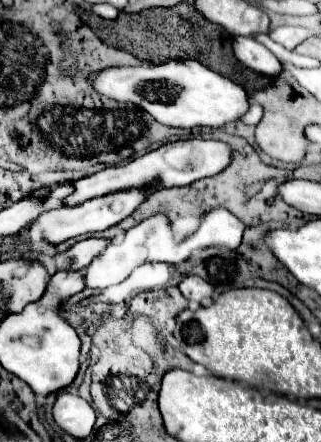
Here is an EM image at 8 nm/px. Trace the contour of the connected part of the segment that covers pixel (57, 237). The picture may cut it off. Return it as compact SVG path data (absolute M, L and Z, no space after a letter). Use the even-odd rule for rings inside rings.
M129 189L129 191L119 191L119 193L111 193L111 195L103 195L103 197L95 197L95 199L89 199L85 201L83 205L79 207L63 207L63 209L53 209L49 213L41 213L35 221L31 221L29 225L25 225L19 233L25 233L25 231L31 231L37 223L39 223L39 229L41 229L41 235L43 239L49 243L49 245L59 245L71 237L77 237L77 235L85 235L85 233L95 233L95 231L105 231L113 225L117 225L121 219L129 217L137 205L141 201L147 199L149 193L153 193L155 189L147 189L147 191L139 191L139 189Z

